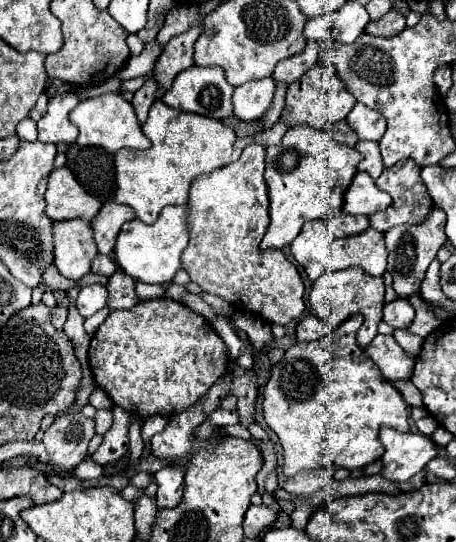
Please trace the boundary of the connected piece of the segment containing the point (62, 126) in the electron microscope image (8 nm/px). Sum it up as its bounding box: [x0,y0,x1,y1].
[38,92,80,144]

